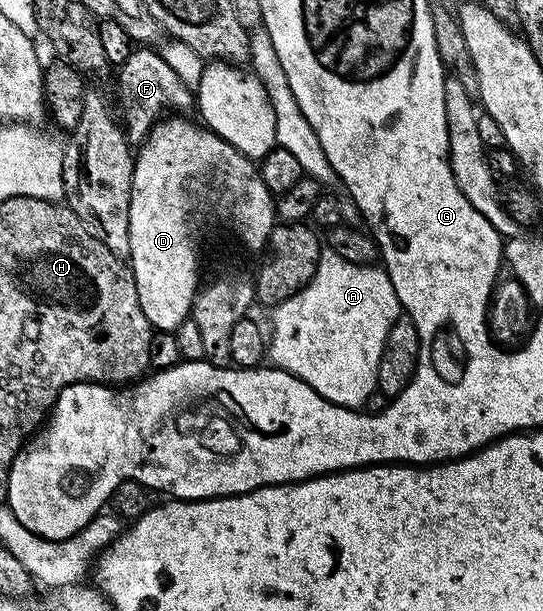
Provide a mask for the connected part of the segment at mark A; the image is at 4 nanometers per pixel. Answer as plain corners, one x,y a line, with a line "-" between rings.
328,249
322,250
321,260
319,261
319,269
315,269
315,277
305,288
299,293
295,293
295,297
291,297
287,301
283,301
279,306
272,308
273,315
273,331
267,335
267,355
271,360
272,366
282,367
287,373
291,373
295,377
299,377
303,381
307,381
307,385
311,385
311,389
315,389
315,393
319,393
327,401
331,401
340,407
352,407
361,409
369,402
369,398
377,391
377,370
379,369
379,357
383,357
383,345
387,341
387,333
391,333
391,325
395,325
397,316
402,314
403,308
399,297
395,293
395,285
391,285
391,277
384,269
377,265
366,265
360,267
354,263
343,261
343,257
339,257
339,253

